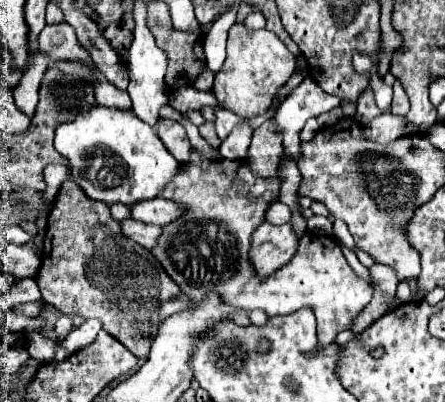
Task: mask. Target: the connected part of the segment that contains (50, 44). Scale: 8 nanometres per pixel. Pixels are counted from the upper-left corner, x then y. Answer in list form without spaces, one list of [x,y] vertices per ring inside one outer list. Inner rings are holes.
[[[67,23],[59,25],[45,25],[45,29],[39,35],[39,49],[49,53],[51,61],[59,59],[83,59],[91,61],[89,53],[77,43],[75,31]]]

